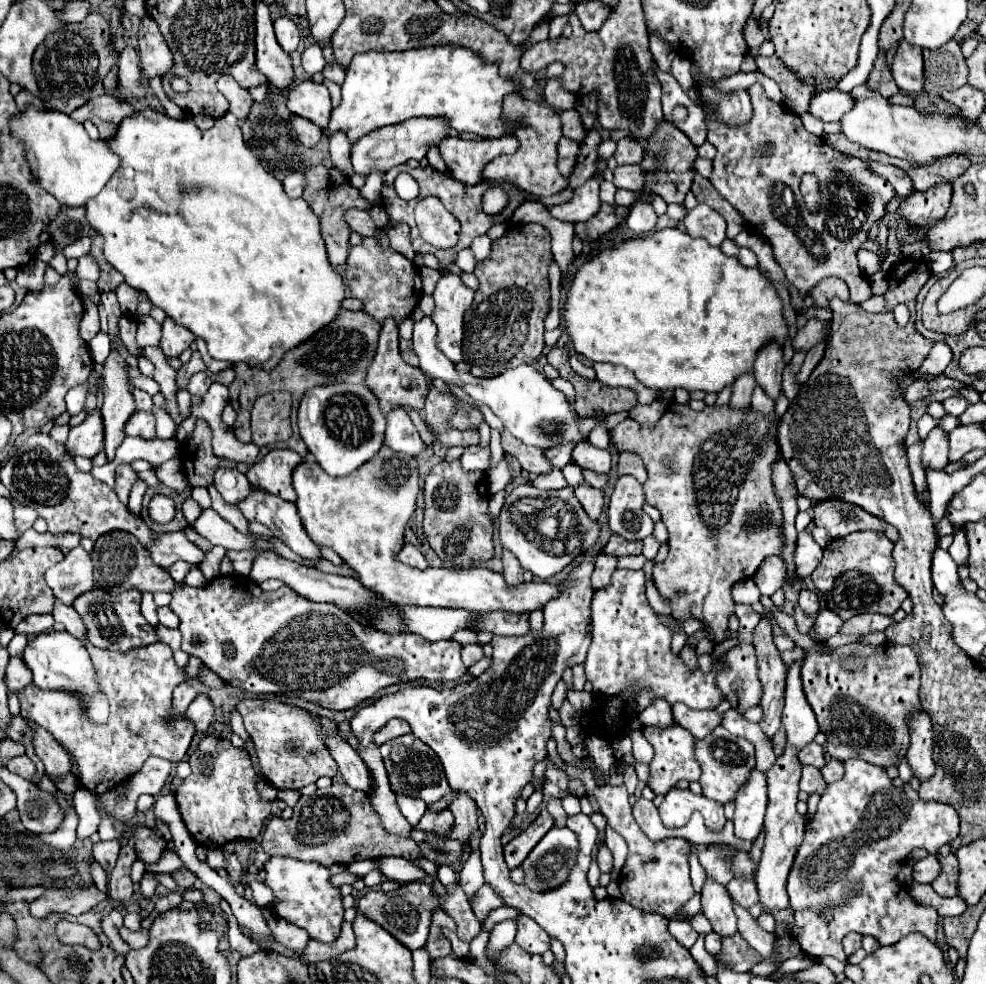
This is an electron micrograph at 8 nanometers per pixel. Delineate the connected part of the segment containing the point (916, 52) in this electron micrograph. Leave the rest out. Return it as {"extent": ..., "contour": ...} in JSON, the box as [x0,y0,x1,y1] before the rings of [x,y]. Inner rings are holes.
{"extent":[892,40,924,94],"contour":[[[902,40],[896,48],[892,62],[892,78],[906,94],[918,94],[924,88],[924,62],[922,48]]]}

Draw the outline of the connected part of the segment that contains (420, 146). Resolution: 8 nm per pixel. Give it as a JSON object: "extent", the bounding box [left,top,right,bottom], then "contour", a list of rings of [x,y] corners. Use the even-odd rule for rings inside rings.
{"extent":[352,116,450,176],"contour":[[[438,116],[438,118],[412,118],[406,122],[384,126],[376,132],[370,132],[368,136],[364,136],[360,142],[352,146],[354,172],[366,176],[372,168],[388,172],[398,164],[406,164],[406,160],[410,158],[422,160],[432,146],[438,146],[444,138],[448,138],[448,130],[450,130],[448,120],[444,120],[444,116]]]}

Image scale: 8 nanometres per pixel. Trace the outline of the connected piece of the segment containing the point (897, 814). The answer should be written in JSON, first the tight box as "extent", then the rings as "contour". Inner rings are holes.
{"extent":[788,758,958,946],"contour":[[[852,758],[844,762],[844,778],[828,784],[824,790],[814,818],[806,824],[804,840],[794,856],[794,864],[788,876],[788,896],[792,910],[826,908],[832,906],[832,918],[828,922],[829,936],[840,942],[848,932],[874,936],[882,946],[896,944],[910,932],[920,932],[928,940],[936,940],[938,914],[930,906],[920,906],[898,882],[898,872],[914,848],[924,848],[936,854],[940,846],[958,836],[958,814],[952,806],[942,802],[924,802],[916,790],[902,778],[890,778],[882,766]]]}

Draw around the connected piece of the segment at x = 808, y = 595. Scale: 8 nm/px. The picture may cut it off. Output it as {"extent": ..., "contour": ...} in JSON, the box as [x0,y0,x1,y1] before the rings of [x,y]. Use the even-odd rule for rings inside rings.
{"extent":[798,590,820,614],"contour":[[[802,590],[798,596],[798,606],[806,612],[806,614],[818,614],[820,610],[820,600],[818,594],[812,590]]]}

